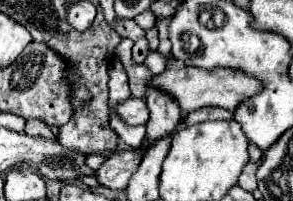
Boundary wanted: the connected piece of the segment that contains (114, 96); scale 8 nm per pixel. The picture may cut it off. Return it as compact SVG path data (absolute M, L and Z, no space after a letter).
M118 59L112 61L108 73L110 73L110 83L108 83L108 87L110 87L110 109L114 109L114 105L118 101L124 101L130 97L128 75L126 75L126 71Z

